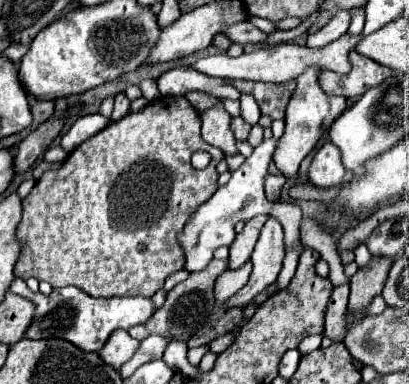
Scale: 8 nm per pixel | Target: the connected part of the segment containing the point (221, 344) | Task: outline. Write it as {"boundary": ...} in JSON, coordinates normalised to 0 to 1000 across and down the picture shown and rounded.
{"boundary":[[[545,870],[545,875],[526,880],[526,885],[511,896],[511,906],[521,906],[526,922],[540,922],[545,911],[555,911],[555,906],[570,896],[570,885],[575,885],[570,870]]]}

